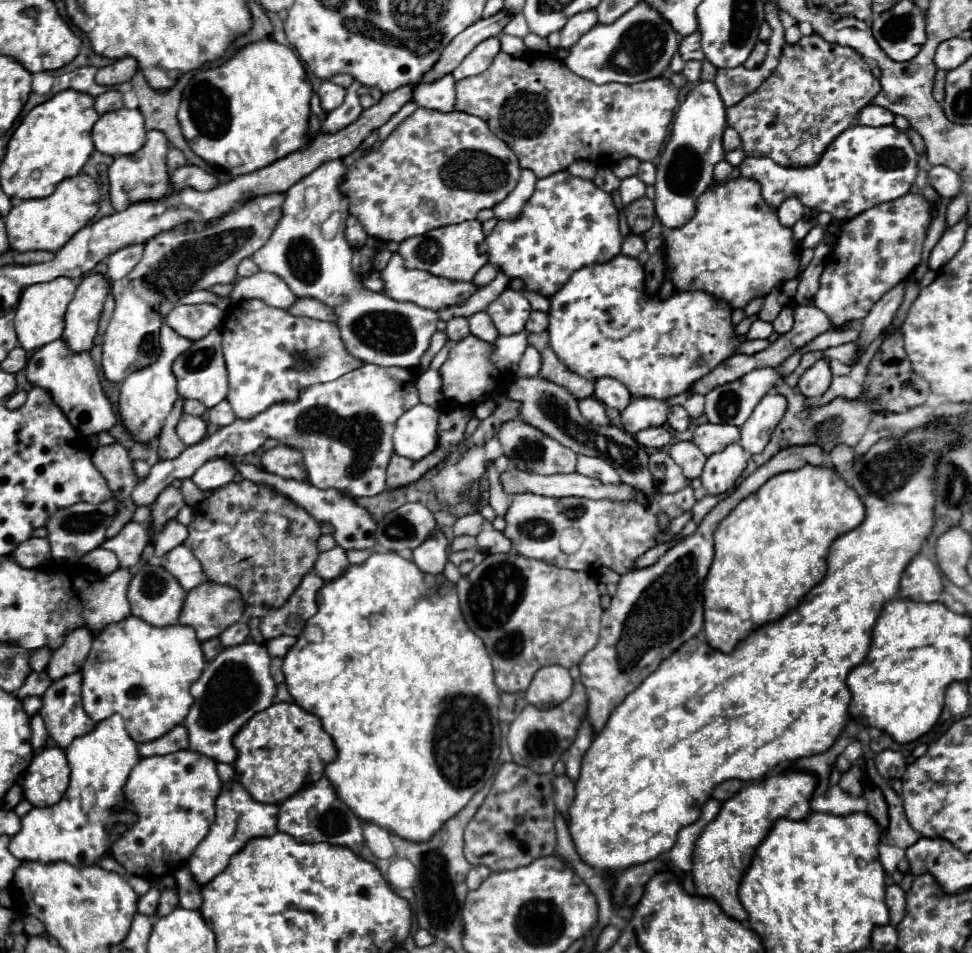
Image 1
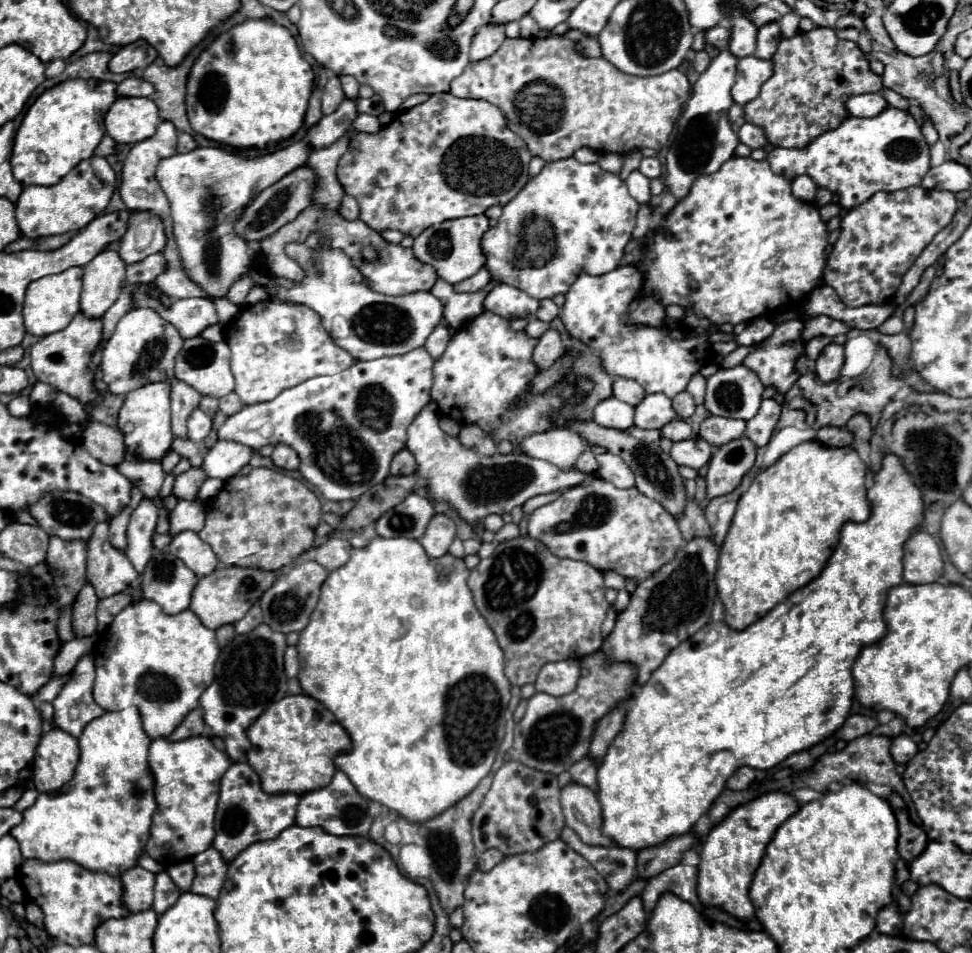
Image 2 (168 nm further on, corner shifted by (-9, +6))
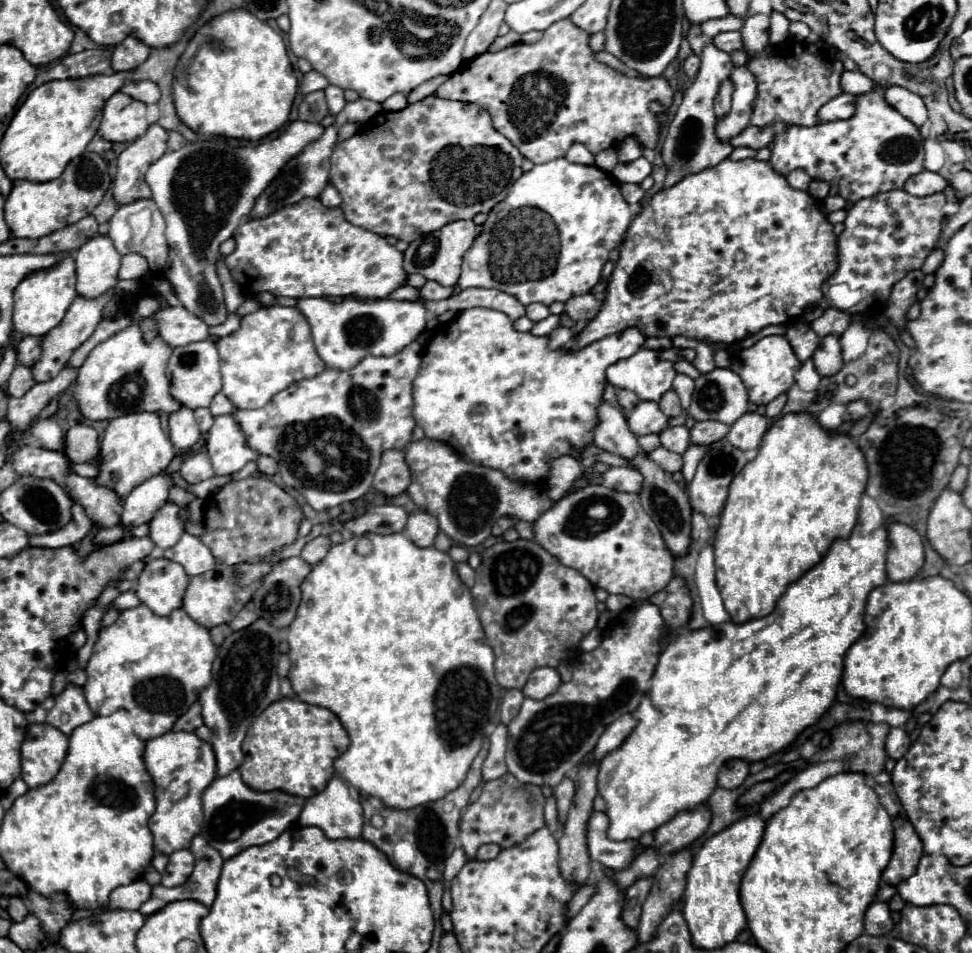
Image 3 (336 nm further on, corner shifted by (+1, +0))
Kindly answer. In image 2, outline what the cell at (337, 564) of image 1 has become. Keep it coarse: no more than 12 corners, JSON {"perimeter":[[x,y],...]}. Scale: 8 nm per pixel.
{"perimeter":[[329,537],[315,549],[315,561],[327,571],[345,565],[351,555],[347,539]]}

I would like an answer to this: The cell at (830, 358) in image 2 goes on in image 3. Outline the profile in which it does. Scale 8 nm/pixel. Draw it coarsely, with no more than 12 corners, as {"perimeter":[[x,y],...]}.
{"perimeter":[[823,337],[813,353],[821,377],[835,375],[845,365],[839,337]]}

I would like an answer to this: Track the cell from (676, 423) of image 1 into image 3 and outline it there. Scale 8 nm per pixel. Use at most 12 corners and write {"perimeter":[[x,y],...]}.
{"perimeter":[[667,391],[659,407],[667,417],[683,411],[675,391]]}

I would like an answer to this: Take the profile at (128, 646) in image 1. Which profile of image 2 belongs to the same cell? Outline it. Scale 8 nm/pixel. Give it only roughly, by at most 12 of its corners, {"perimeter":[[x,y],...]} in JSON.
{"perimeter":[[127,605],[97,637],[93,699],[151,739],[199,707],[219,657],[193,611]]}

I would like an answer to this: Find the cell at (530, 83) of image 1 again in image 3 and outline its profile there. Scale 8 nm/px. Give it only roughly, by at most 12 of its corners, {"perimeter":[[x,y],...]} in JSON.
{"perimeter":[[571,19],[483,53],[437,97],[477,103],[533,163],[635,135],[663,77],[595,59]]}

